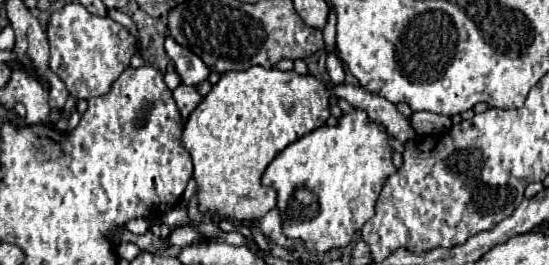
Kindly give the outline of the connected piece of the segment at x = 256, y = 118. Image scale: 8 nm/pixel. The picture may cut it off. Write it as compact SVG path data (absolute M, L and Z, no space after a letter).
M262 66L226 72L218 84L212 86L202 104L196 106L182 130L182 146L194 160L200 212L230 222L258 222L266 212L270 212L276 206L276 194L272 188L260 184L266 166L288 144L326 124L330 118L330 94L336 94L348 100L354 108L364 110L370 120L388 128L388 132L400 142L418 136L408 118L402 116L392 102L358 84L340 84L330 90L310 74L300 76L294 70L280 72L278 68Z

